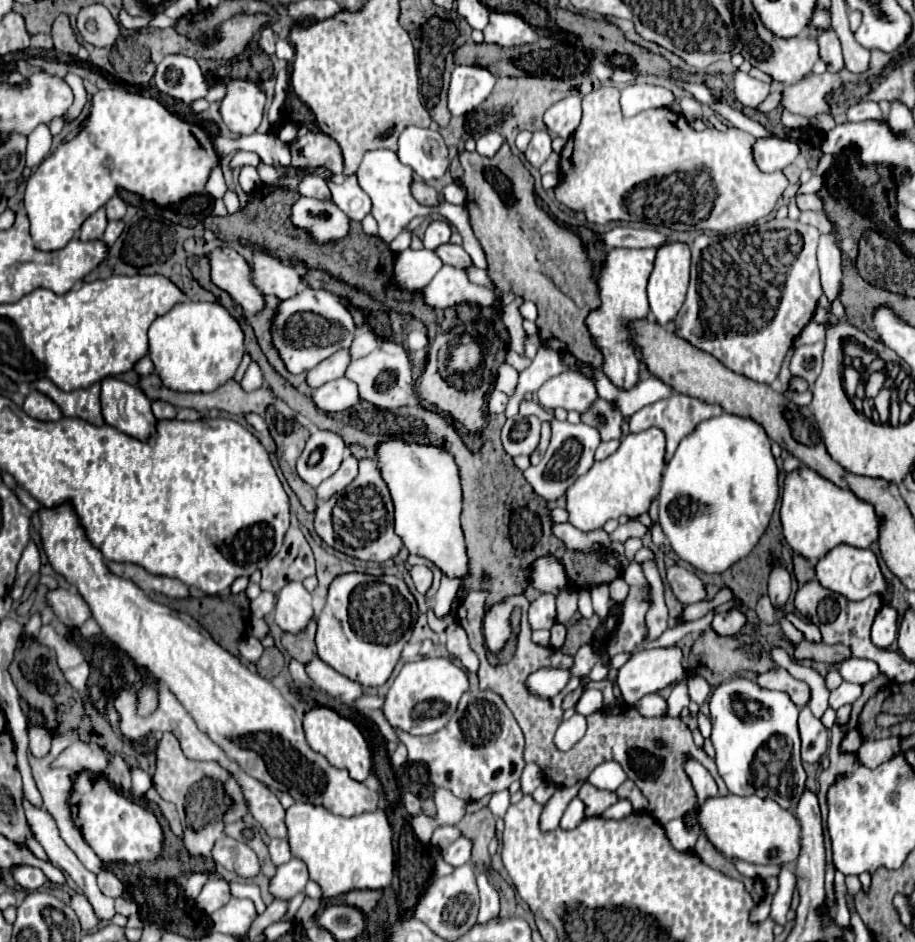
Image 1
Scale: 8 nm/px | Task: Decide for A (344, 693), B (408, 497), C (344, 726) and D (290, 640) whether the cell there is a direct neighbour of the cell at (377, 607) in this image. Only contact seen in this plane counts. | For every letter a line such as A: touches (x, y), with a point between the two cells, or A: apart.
A: touches (341, 673)
B: apart
C: apart
D: touches (314, 638)

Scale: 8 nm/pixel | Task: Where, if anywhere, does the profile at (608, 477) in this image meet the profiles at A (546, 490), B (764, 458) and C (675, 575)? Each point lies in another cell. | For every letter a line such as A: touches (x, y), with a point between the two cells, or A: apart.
A: touches (577, 479)
B: touches (661, 478)
C: apart

